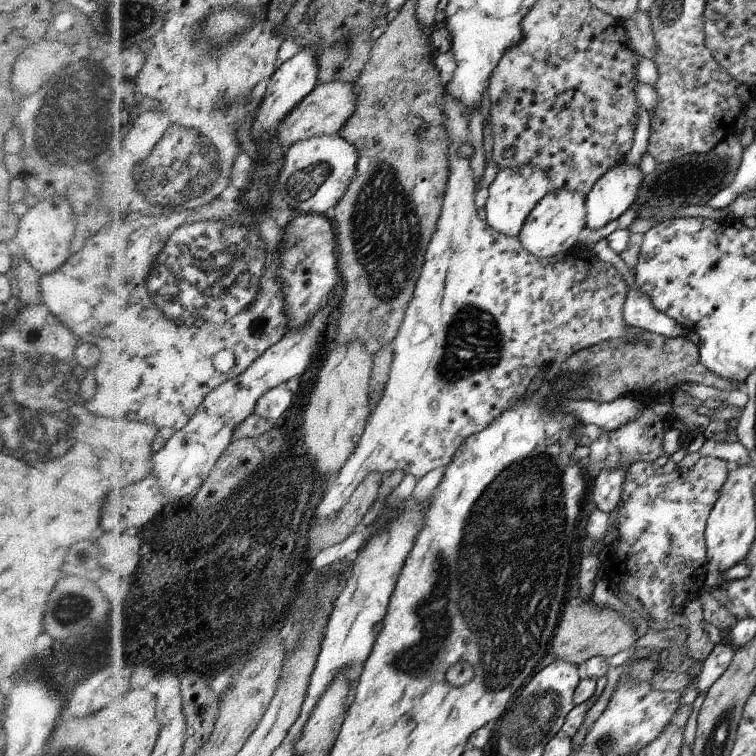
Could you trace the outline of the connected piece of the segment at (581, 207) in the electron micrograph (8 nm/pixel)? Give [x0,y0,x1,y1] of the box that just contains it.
[519,189,587,258]

